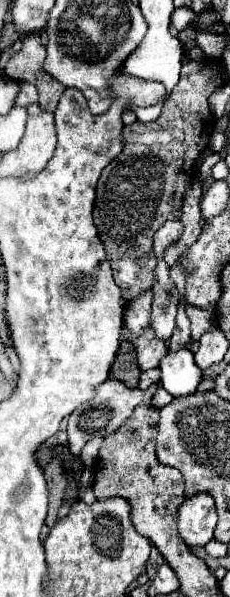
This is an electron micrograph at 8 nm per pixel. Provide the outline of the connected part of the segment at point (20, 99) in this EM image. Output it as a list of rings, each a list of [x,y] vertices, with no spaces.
[[[20,81],[18,87],[20,87],[20,91],[18,91],[18,97],[16,97],[16,105],[26,107],[26,105],[38,101],[38,91],[36,91],[34,85],[30,85],[26,81]]]

